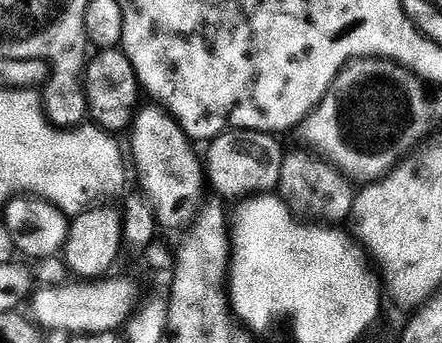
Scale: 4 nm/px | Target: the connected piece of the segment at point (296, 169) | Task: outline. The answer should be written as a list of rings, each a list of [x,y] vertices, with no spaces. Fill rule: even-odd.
[[[292,149],[285,157],[279,158],[280,162],[280,184],[278,186],[279,196],[283,197],[293,210],[301,214],[313,213],[313,218],[324,223],[344,223],[353,216],[356,204],[357,190],[353,182],[341,169],[337,169],[331,161],[315,152],[304,149]]]

